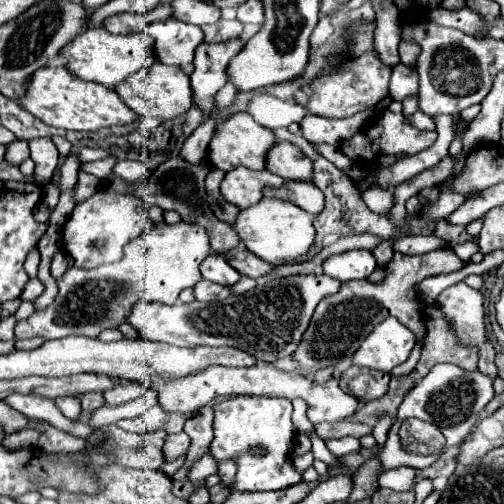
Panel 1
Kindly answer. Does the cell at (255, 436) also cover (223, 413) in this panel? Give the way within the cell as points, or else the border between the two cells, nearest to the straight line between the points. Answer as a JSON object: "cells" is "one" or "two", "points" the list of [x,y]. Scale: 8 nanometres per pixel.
{"cells":"one","points":[[235,426]]}

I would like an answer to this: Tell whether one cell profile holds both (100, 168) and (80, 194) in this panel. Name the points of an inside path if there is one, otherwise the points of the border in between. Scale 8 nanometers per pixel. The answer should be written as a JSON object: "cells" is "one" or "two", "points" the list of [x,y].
{"cells":"two","points":[[79,171],[86,172],[86,174],[91,174],[92,176],[99,178],[103,183]]}

